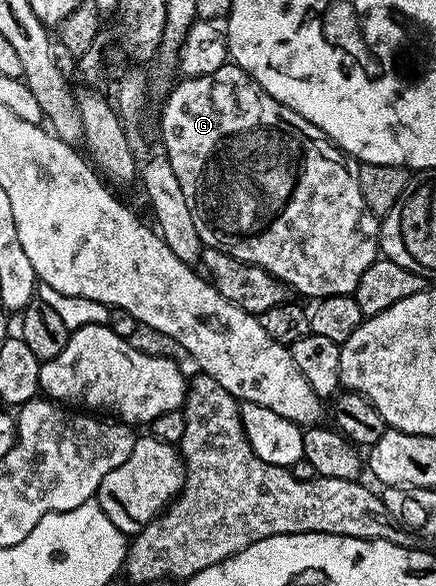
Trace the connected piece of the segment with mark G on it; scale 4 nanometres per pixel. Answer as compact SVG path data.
M229 62L214 70L214 74L184 78L179 82L181 84L176 84L169 90L168 97L160 108L160 140L164 143L162 152L168 157L170 170L174 170L178 186L182 186L182 195L186 198L186 207L190 210L194 230L198 230L201 245L204 248L217 248L236 260L266 270L275 280L281 280L293 293L301 292L304 296L312 296L311 298L355 293L358 278L366 274L366 270L378 259L380 252L380 220L368 209L362 198L362 190L358 186L360 164L347 152L341 152L321 128L302 118L302 114L282 106L282 102L278 102L270 94L266 94L266 90L262 90L262 86L254 82L254 78L246 75L236 64Z

